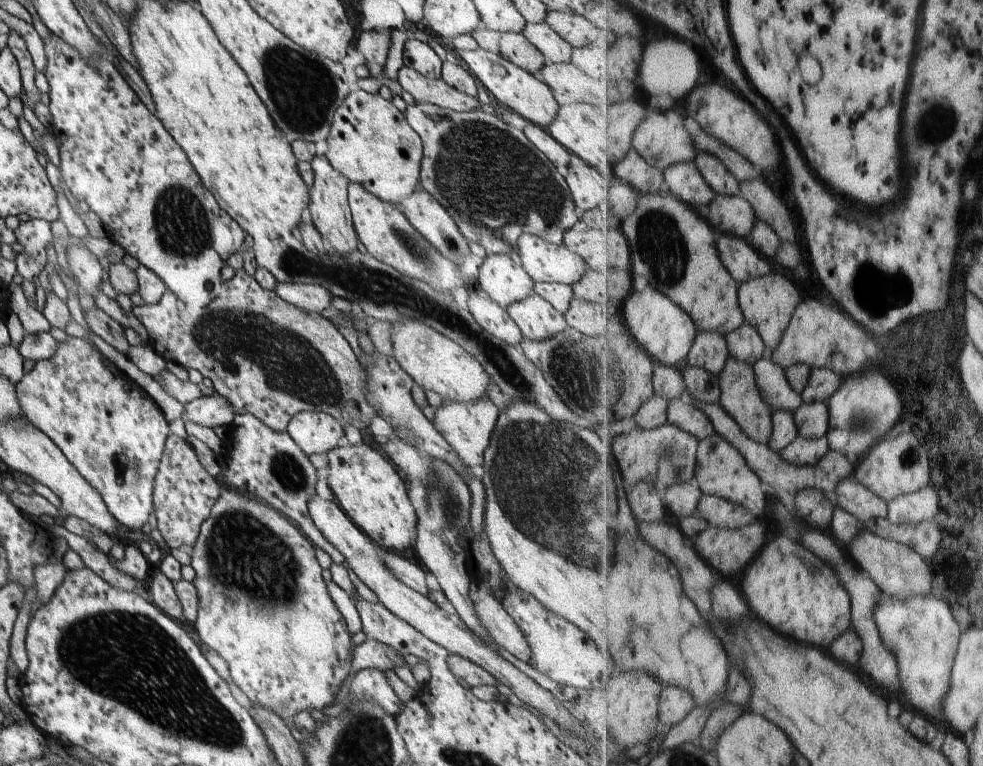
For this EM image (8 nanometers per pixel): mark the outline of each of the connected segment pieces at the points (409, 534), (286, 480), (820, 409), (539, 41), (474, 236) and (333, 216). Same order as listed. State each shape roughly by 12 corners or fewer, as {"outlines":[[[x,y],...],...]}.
{"outlines":[[[364,441],[327,457],[327,484],[378,547],[414,546],[408,486]],[[248,413],[217,458],[226,486],[289,518],[333,563],[308,510],[320,477],[286,430]],[[828,401],[805,402],[795,415],[803,437],[828,437]],[[546,21],[522,34],[547,63],[570,63],[573,46]],[[430,103],[405,115],[420,184],[468,242],[581,226],[522,129]],[[326,155],[310,163],[311,222],[335,253],[358,249],[350,179]]]}

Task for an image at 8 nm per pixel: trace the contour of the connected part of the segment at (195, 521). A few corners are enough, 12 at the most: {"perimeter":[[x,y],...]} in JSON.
{"perimeter":[[164,443],[153,503],[172,548],[194,546],[221,487],[193,447]]}

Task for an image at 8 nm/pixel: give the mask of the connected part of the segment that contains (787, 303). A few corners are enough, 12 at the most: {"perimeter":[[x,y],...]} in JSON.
{"perimeter":[[780,272],[741,285],[747,320],[770,353],[781,345],[802,303]]}

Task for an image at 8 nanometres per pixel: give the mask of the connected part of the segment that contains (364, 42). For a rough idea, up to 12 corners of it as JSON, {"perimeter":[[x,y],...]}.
{"perimeter":[[365,30],[356,48],[369,76],[384,77],[390,33]]}

